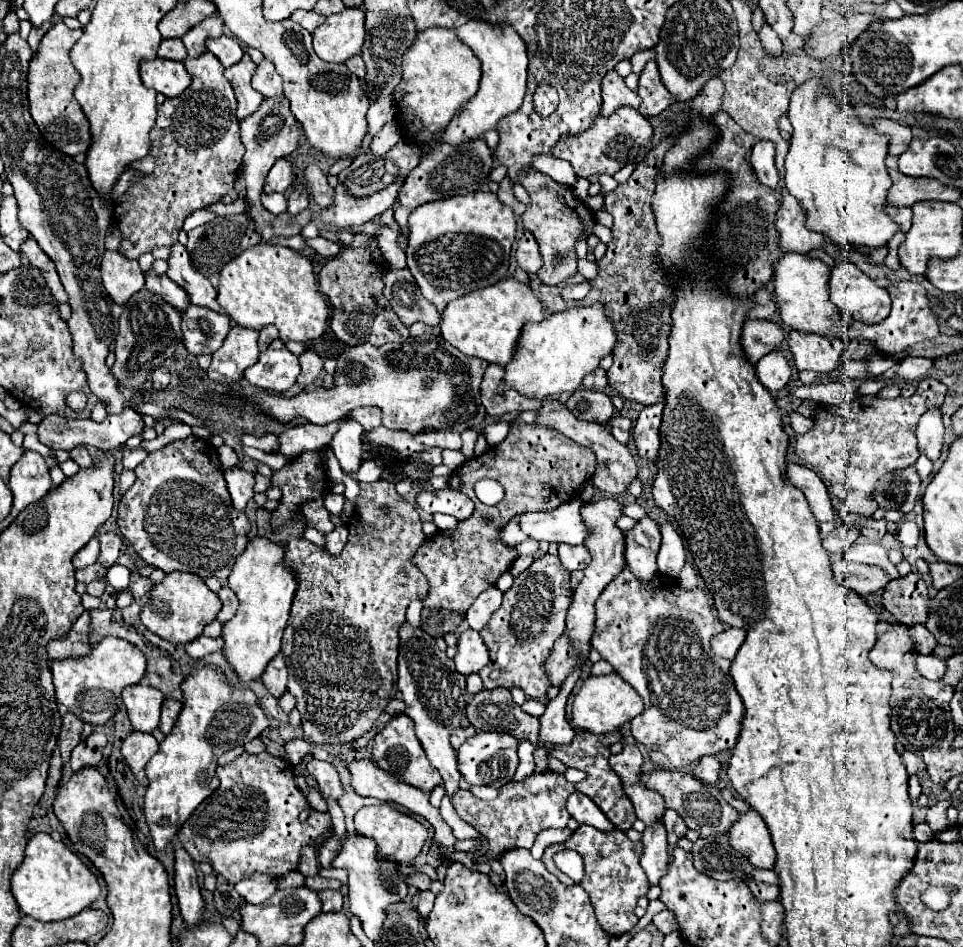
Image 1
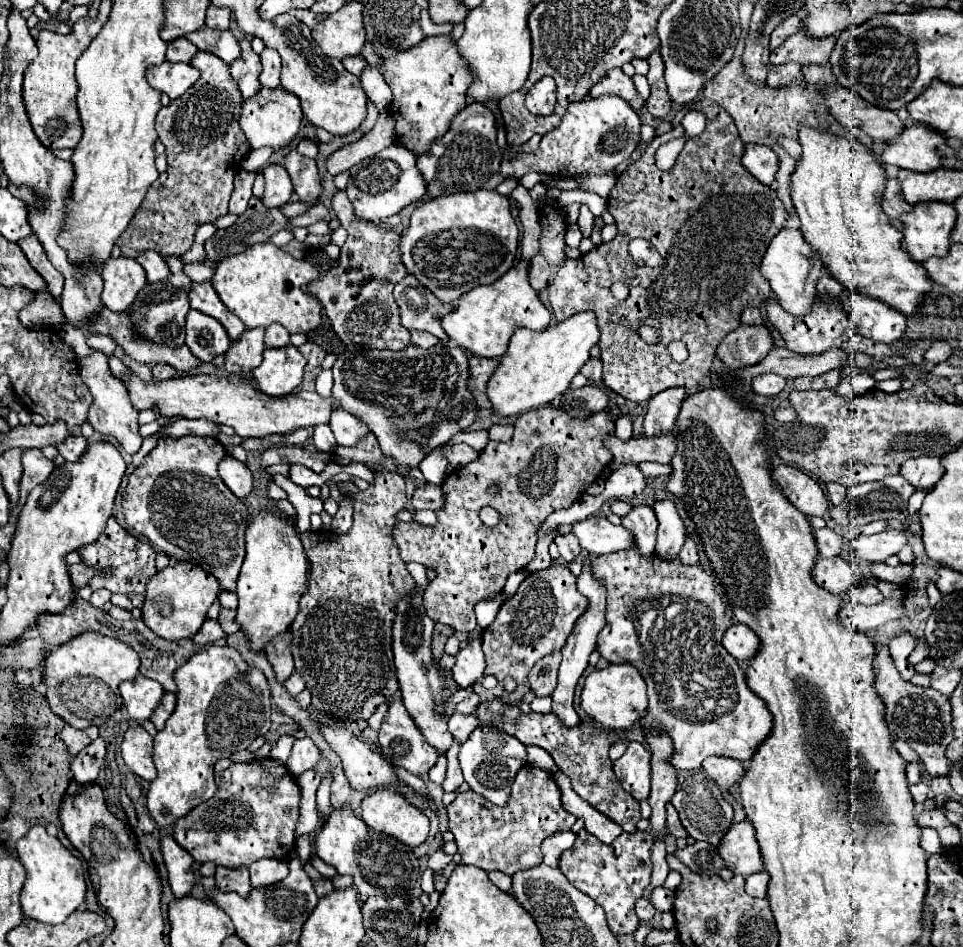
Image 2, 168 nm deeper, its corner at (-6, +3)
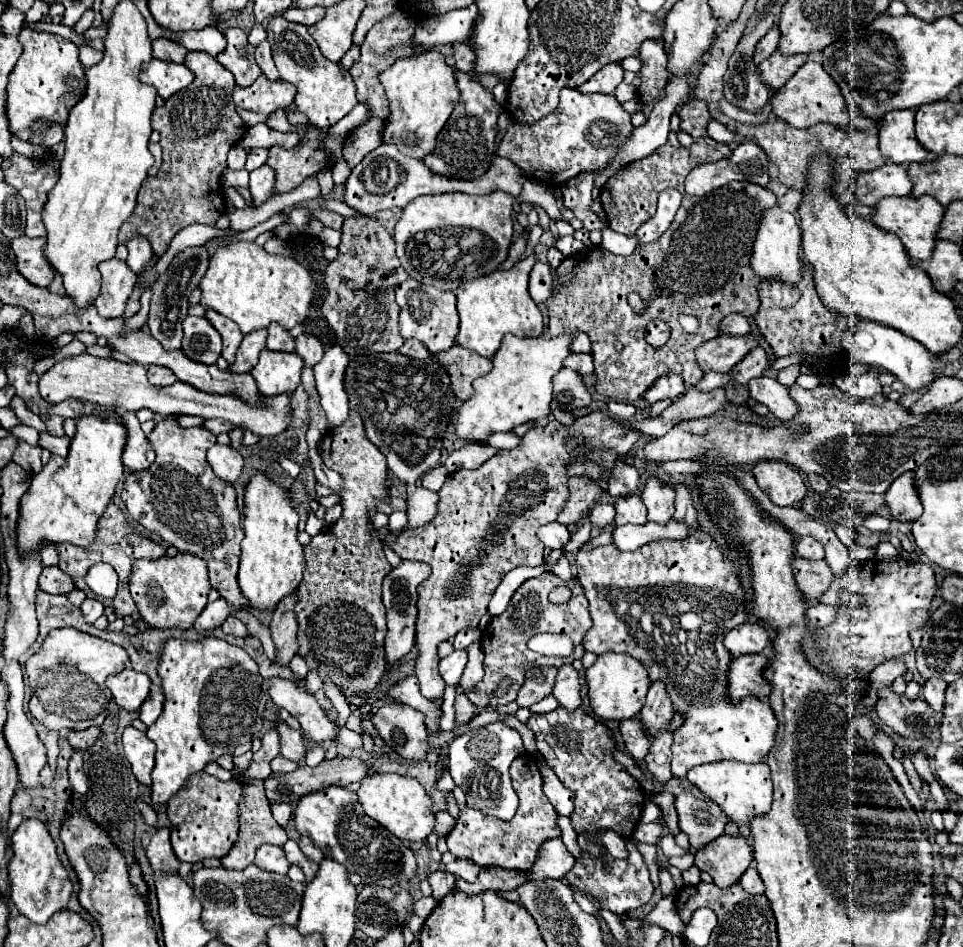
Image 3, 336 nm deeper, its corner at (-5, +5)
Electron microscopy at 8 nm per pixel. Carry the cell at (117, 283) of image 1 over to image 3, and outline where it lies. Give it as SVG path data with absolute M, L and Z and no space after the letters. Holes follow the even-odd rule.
M118 259L100 263L100 273L102 273L102 291L94 305L98 313L106 319L120 317L124 313L126 299L132 293L136 275L128 269L124 261Z

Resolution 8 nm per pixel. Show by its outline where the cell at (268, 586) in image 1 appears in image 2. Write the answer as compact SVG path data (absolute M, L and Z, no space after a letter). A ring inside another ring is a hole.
M259 513L253 523L245 531L245 547L247 555L237 579L237 597L239 597L239 607L237 607L237 623L241 631L247 635L251 651L259 653L263 651L275 637L281 633L287 633L297 611L299 611L299 599L307 591L307 557L303 551L303 545L297 537L297 531L293 525L287 525L283 517L271 515L271 513Z

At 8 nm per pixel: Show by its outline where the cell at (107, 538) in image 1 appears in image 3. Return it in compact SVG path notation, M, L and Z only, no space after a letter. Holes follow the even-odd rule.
M110 503L110 505L106 507L106 511L102 513L102 517L98 519L96 539L94 539L90 545L86 545L86 547L76 547L76 545L70 545L70 543L58 543L58 545L56 545L56 551L58 551L58 555L60 555L58 567L60 567L64 573L68 573L68 575L72 577L74 585L76 585L78 589L82 589L82 591L86 593L86 597L90 597L90 595L94 597L94 593L86 587L86 581L84 581L84 577L86 577L86 573L88 573L88 569L90 569L92 565L96 565L96 563L110 563L110 565L116 569L116 573L118 573L118 577L120 577L120 583L118 583L118 593L116 593L116 597L112 599L112 605L114 605L114 611L116 611L116 615L118 615L120 619L124 619L124 617L140 619L140 615L134 615L134 613L136 613L136 605L134 605L134 601L132 601L132 597L130 597L130 593L128 593L128 573L130 573L132 561L136 561L136 559L140 559L140 557L144 557L144 559L158 559L158 557L166 555L166 549L164 549L160 543L154 543L154 541L142 537L142 535L136 531L136 529L128 523L128 519L124 517L124 513L122 513L114 503Z

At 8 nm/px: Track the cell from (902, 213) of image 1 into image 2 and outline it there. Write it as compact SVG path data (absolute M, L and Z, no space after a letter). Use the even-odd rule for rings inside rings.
M885 189L883 193L883 211L889 215L889 219L899 221L899 215L909 213L913 207L903 201L901 189Z

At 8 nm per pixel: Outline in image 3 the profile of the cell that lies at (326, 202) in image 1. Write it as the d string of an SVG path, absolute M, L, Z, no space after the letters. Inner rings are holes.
M352 217L344 221L342 227L342 243L338 245L338 257L326 267L324 283L326 283L326 299L322 305L322 315L328 319L330 327L334 329L340 347L348 353L362 353L362 347L368 353L392 353L404 345L404 339L398 333L398 305L394 301L394 287L408 279L408 273L402 269L392 235L374 219L374 217Z

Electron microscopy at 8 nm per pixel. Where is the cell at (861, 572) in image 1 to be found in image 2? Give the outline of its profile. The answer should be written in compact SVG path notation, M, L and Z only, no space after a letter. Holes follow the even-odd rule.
M843 555L817 559L813 577L821 583L821 587L833 591L835 595L843 595L851 585L861 585L865 581L865 565L859 559L847 561Z

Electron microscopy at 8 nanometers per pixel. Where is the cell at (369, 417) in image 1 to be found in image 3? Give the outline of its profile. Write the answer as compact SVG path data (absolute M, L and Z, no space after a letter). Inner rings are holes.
M350 411L348 421L344 421L340 427L330 429L324 435L322 441L324 449L324 463L342 475L342 517L324 533L312 537L310 545L304 549L306 553L306 567L304 577L296 589L298 603L296 603L296 615L298 615L298 643L300 643L300 655L304 655L310 669L316 669L320 677L326 675L338 685L338 689L344 695L356 695L360 691L372 691L384 669L384 633L386 633L386 613L384 605L380 601L380 589L384 577L390 573L390 563L386 561L386 555L382 551L382 543L376 539L376 529L370 523L370 515L376 513L374 499L376 497L388 497L384 489L384 479L388 475L386 457L378 451L378 447L366 437L364 423L356 411Z

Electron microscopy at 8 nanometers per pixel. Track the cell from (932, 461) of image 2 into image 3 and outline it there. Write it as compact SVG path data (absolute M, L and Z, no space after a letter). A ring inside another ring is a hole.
M914 473L898 477L884 493L884 501L892 519L900 523L914 523L922 515L922 505L914 489Z

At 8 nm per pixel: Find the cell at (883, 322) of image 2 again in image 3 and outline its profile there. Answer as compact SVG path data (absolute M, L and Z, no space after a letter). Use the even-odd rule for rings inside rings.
M860 321L854 327L854 341L856 341L854 355L860 363L888 369L910 391L918 393L920 389L924 389L936 379L936 367L934 361L930 359L930 353L918 341L904 337L904 333L896 333L896 329L888 329L884 325L872 325L872 321Z

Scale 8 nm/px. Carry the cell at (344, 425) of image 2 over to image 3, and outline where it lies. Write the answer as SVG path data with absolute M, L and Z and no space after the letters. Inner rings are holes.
M332 345L320 363L314 365L316 389L322 409L328 417L328 427L340 427L348 419L348 395L344 391L344 373L348 367L348 355L340 345Z

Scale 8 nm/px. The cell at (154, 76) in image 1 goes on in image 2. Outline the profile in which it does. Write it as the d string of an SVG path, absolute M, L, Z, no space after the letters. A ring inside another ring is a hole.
M165 61L147 69L149 85L161 93L167 93L171 99L181 97L197 79L199 71L193 69L189 63Z

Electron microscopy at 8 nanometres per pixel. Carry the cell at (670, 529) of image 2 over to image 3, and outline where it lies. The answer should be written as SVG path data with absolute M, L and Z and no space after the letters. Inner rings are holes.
M650 477L642 489L642 501L648 509L648 521L664 523L674 515L674 489L658 477Z

